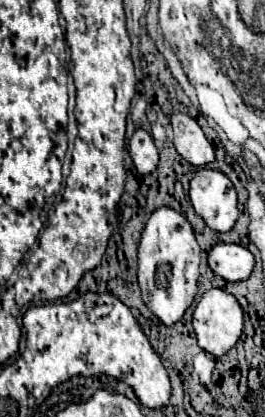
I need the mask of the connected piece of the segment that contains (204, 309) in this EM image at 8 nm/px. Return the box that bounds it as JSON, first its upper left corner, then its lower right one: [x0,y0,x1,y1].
[193,289,243,357]

